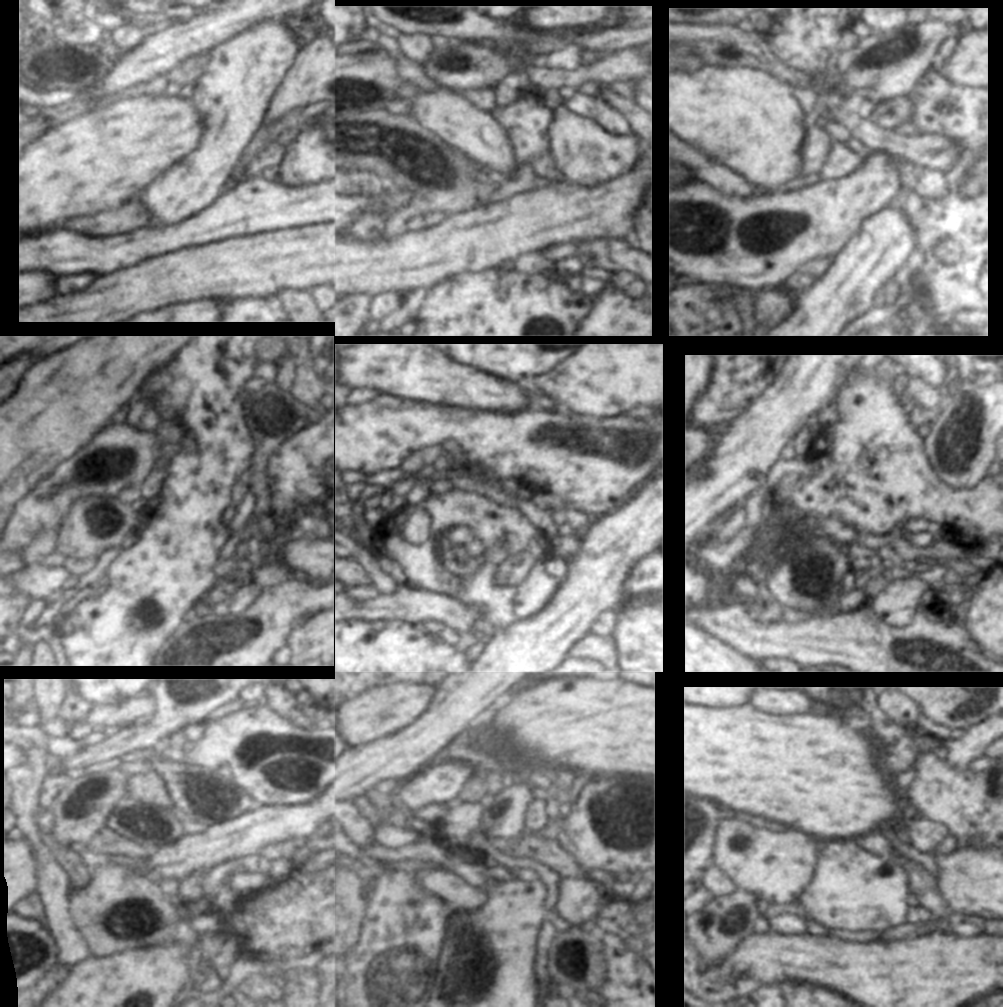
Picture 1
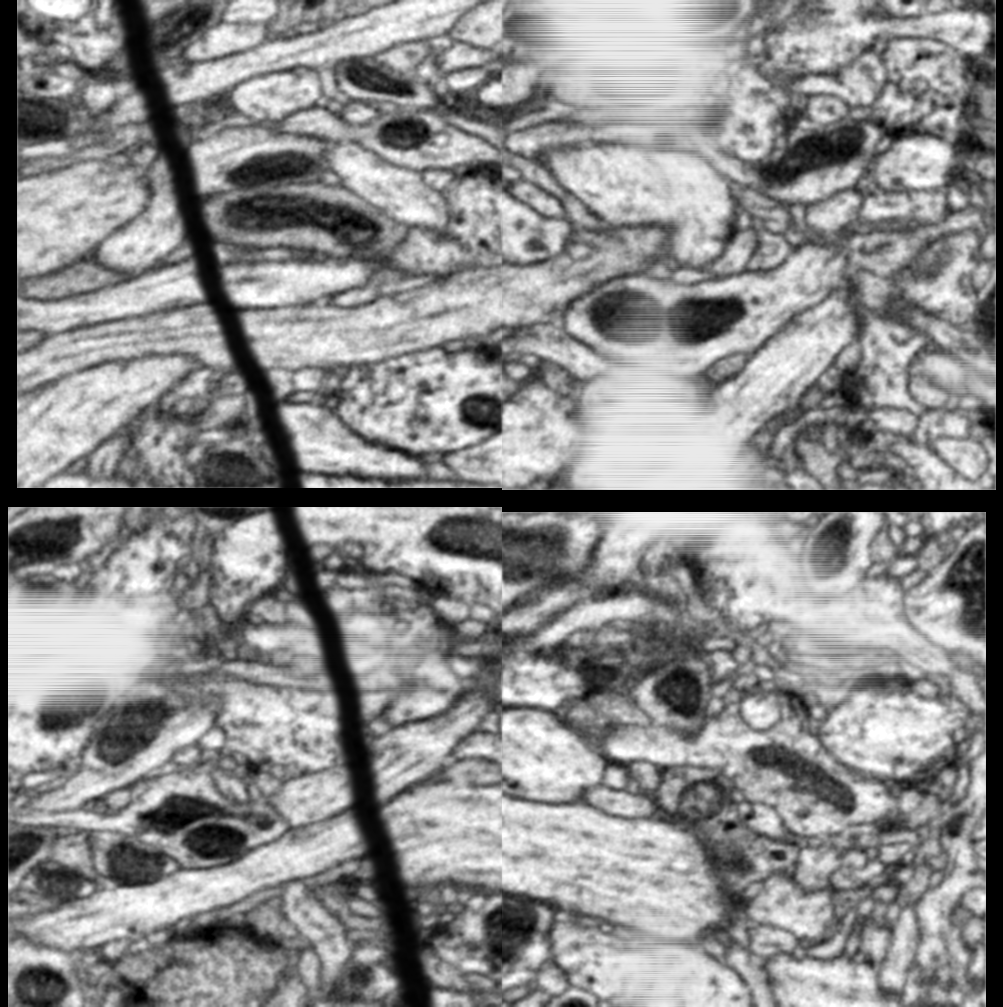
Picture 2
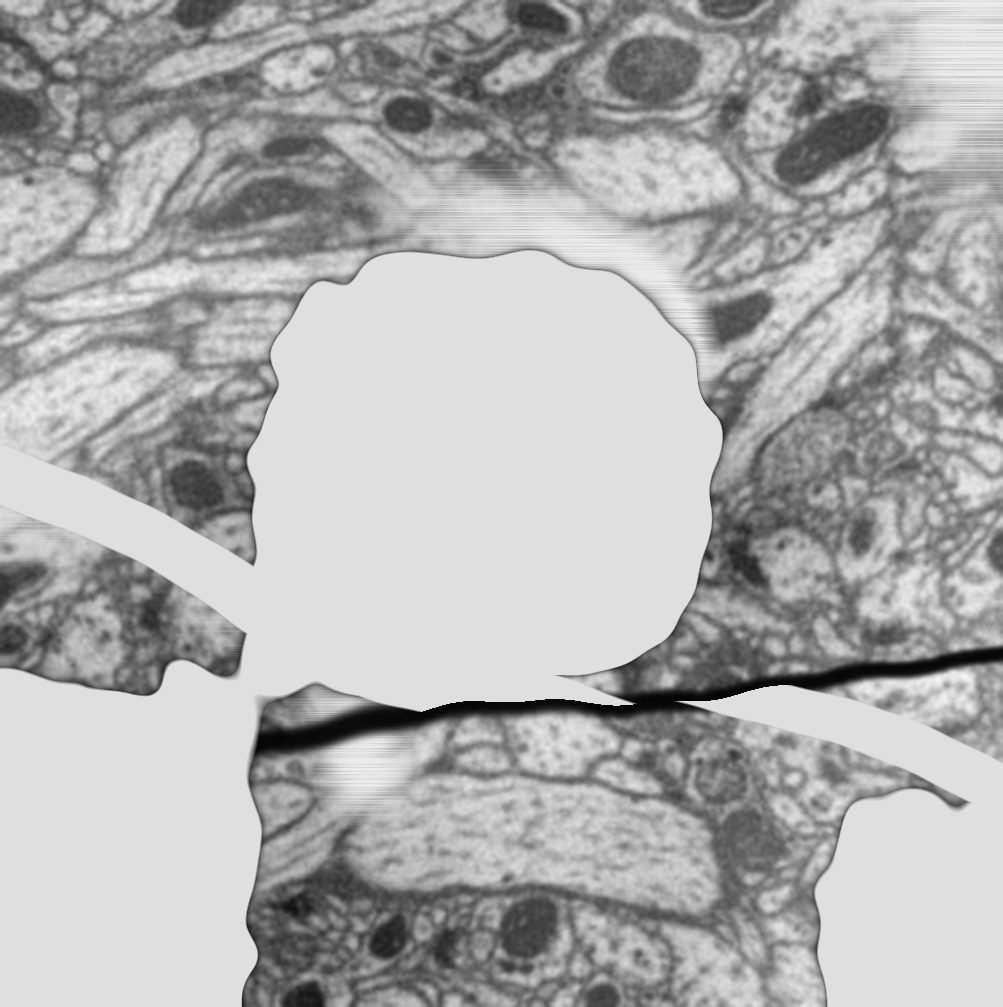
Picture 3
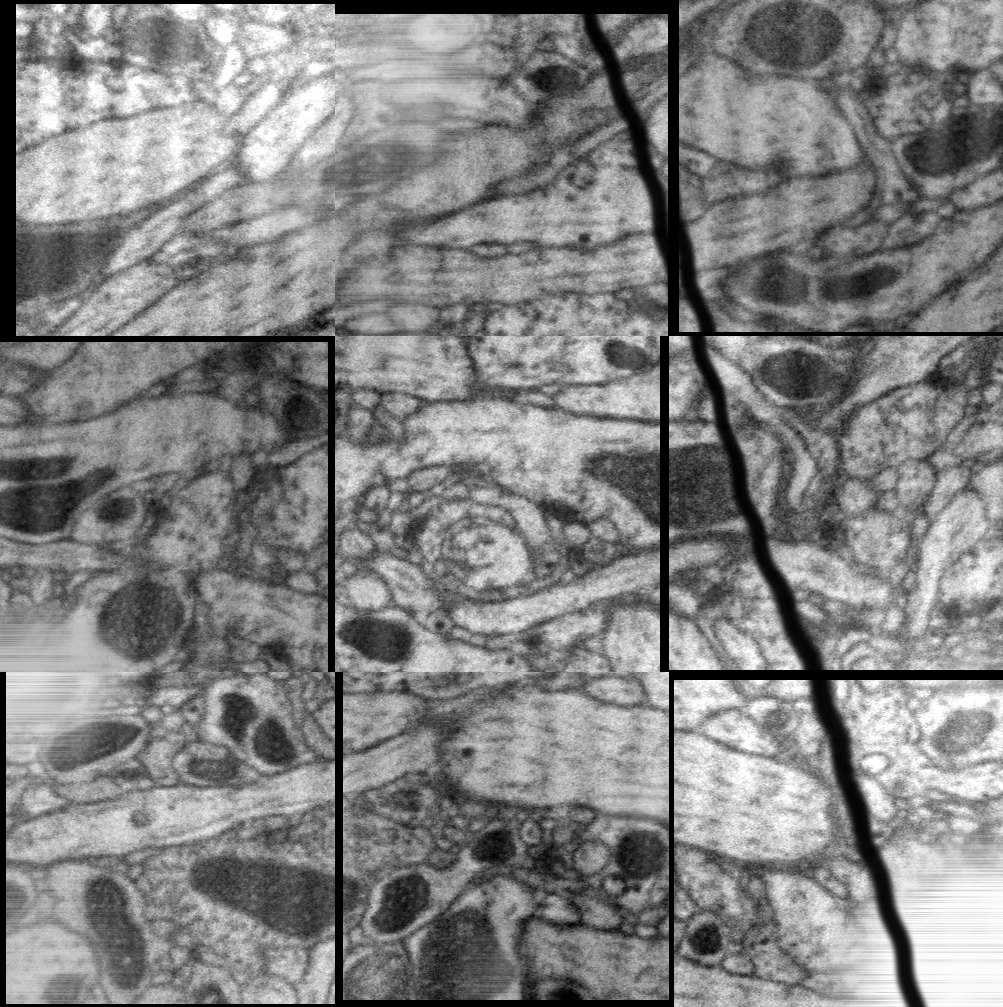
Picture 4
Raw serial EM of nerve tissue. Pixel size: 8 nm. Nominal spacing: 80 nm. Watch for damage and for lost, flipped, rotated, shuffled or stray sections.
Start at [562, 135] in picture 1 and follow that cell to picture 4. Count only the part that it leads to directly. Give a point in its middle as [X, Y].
[685, 193]

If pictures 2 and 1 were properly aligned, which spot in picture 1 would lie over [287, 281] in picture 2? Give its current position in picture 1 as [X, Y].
[352, 207]

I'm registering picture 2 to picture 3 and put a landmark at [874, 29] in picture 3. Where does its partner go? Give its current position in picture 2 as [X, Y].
[850, 53]

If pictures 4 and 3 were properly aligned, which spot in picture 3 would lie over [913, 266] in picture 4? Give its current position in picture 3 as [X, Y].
[786, 288]

